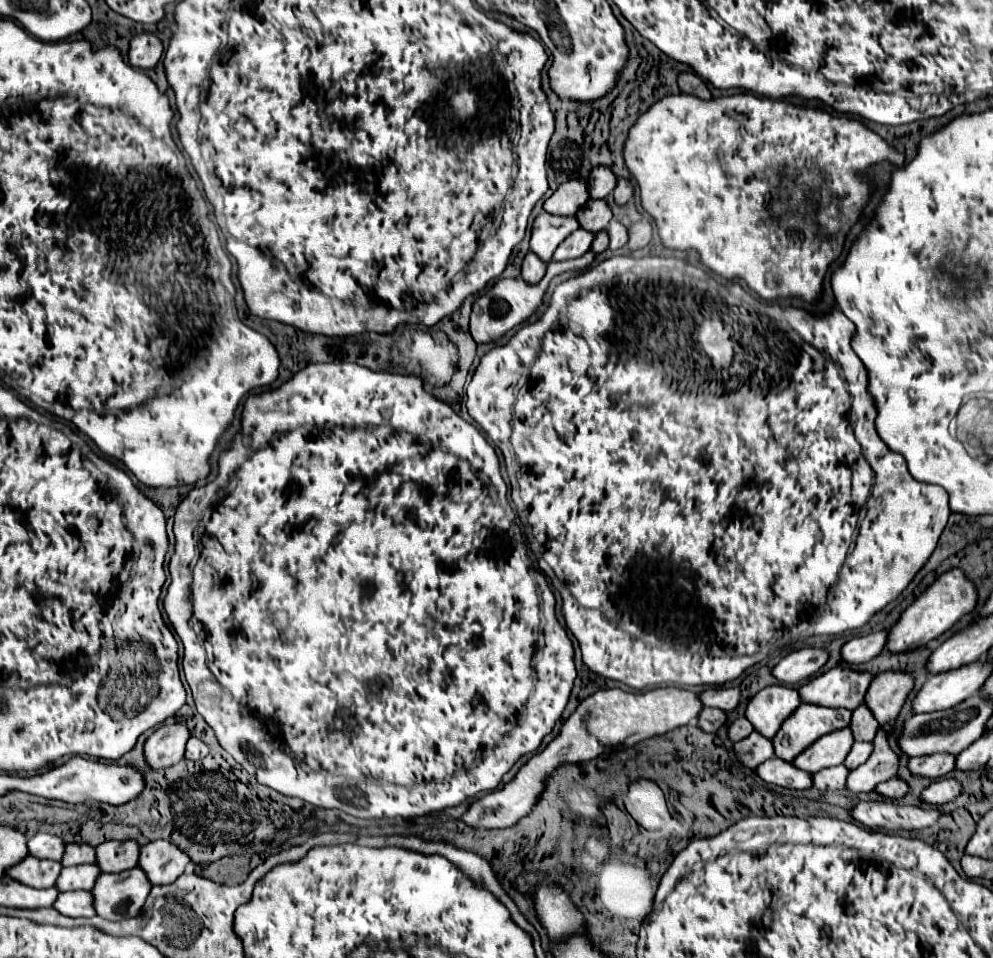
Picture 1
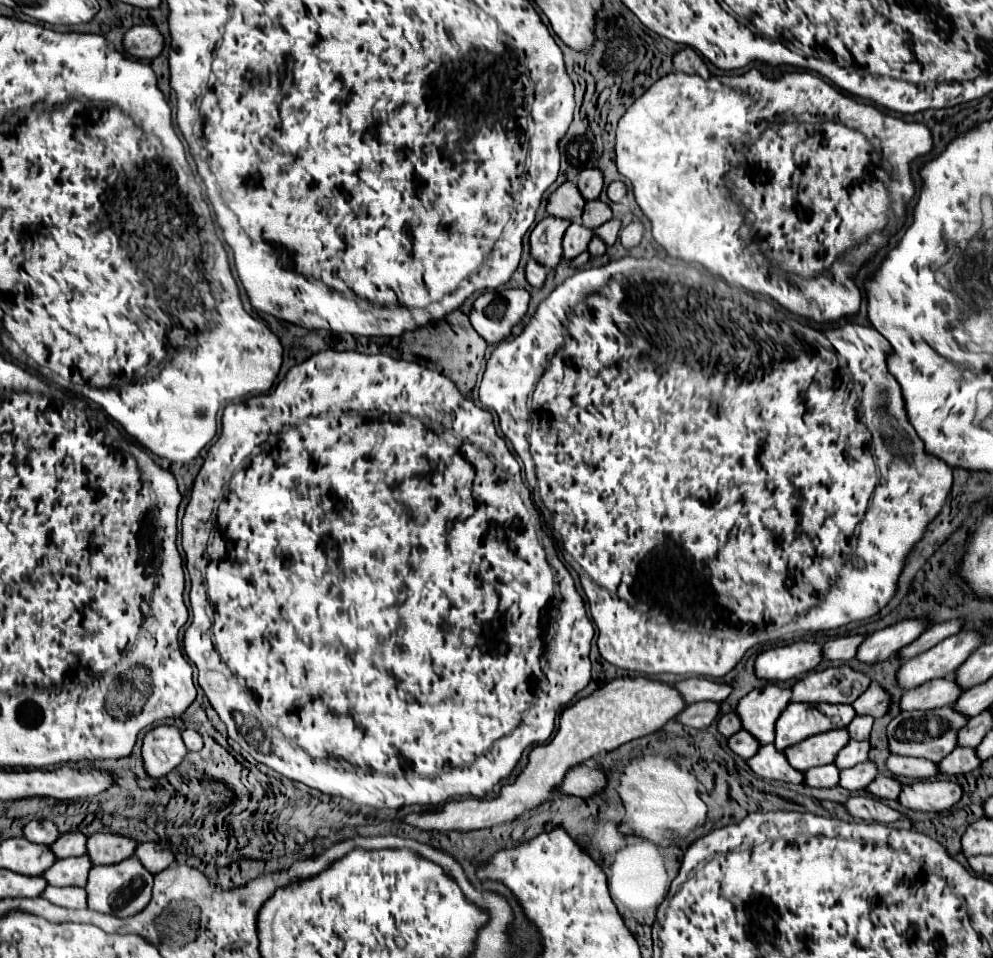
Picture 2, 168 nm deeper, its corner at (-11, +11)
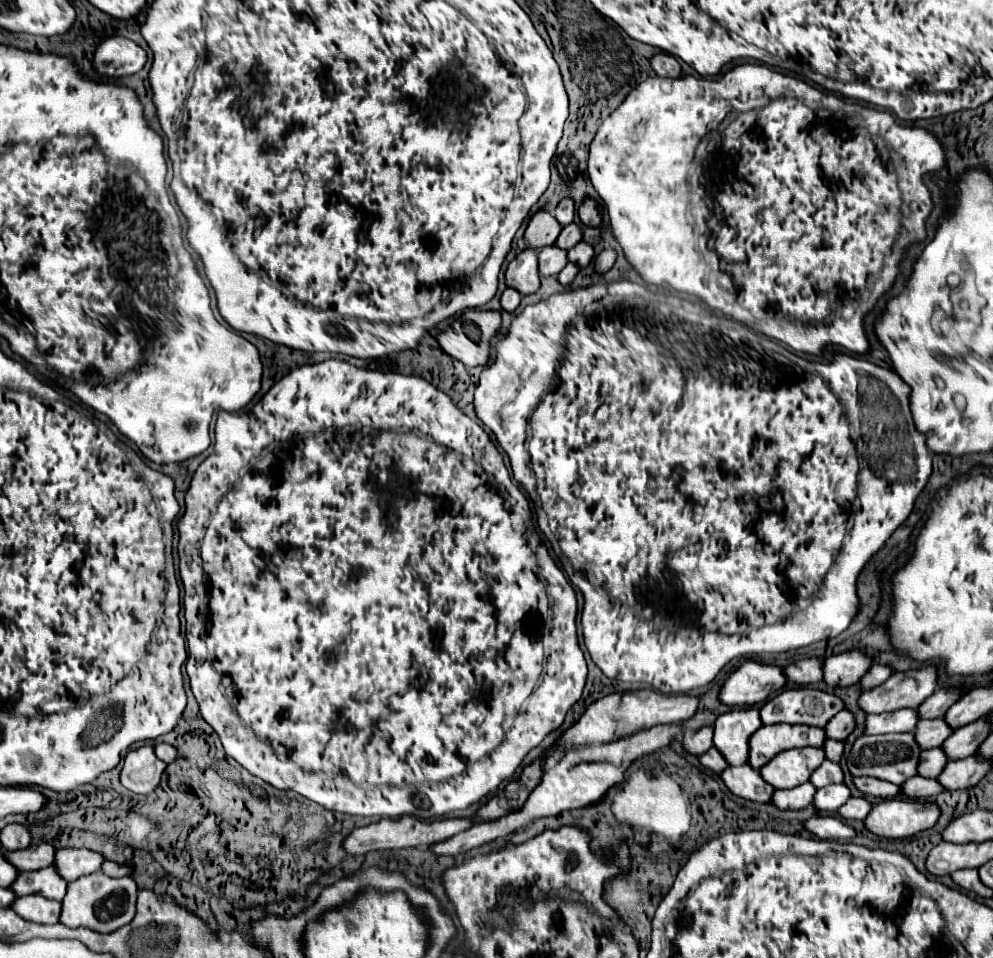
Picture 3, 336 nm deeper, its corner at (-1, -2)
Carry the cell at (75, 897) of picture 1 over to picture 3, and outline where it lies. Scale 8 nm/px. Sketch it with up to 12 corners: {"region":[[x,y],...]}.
{"region":[[41,895],[17,897],[11,909],[33,923],[57,923],[61,903]]}

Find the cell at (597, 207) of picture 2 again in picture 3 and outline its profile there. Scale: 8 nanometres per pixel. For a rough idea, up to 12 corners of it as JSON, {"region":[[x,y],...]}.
{"region":[[575,223],[561,229],[555,245],[571,249],[581,241],[581,227]]}

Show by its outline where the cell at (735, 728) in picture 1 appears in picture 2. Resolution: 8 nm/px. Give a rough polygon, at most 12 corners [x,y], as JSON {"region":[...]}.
{"region":[[723,714],[719,720],[719,732],[733,736],[741,730],[739,714]]}

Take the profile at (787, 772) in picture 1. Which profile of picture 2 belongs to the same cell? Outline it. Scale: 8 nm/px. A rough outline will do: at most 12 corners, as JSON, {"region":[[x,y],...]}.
{"region":[[773,744],[747,760],[767,780],[803,784],[803,772],[793,768]]}

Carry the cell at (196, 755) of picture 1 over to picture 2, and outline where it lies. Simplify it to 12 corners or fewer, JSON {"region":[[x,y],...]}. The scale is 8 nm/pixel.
{"region":[[183,730],[183,742],[191,752],[203,748],[203,736]]}

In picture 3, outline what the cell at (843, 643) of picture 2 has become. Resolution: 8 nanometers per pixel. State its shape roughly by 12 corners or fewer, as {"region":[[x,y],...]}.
{"region":[[821,659],[795,661],[783,675],[795,685],[821,681]]}

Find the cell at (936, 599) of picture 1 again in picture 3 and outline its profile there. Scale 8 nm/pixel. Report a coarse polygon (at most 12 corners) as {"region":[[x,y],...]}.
{"region":[[845,651],[823,659],[829,687],[859,683],[871,657]]}

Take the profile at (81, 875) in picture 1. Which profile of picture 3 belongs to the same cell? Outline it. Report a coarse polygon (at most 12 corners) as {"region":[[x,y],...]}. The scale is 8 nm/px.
{"region":[[53,867],[23,871],[9,887],[17,897],[61,901],[65,879]]}

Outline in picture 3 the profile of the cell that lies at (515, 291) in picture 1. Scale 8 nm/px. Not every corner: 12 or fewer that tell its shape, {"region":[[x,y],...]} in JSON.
{"region":[[473,309],[437,335],[467,369],[489,361],[499,311]]}

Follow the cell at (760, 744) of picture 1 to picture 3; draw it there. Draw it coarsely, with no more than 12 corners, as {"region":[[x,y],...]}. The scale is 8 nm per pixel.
{"region":[[713,747],[699,757],[703,767],[721,773],[727,765]]}

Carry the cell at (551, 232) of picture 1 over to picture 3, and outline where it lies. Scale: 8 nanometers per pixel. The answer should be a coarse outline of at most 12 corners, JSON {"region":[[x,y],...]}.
{"region":[[521,251],[505,271],[507,287],[539,289],[537,253]]}

